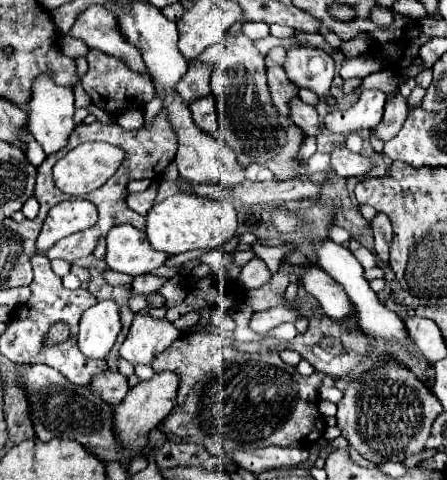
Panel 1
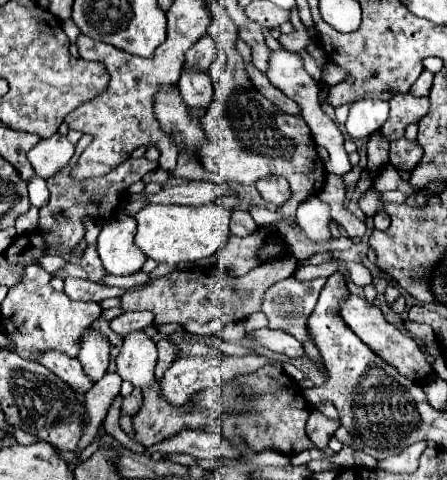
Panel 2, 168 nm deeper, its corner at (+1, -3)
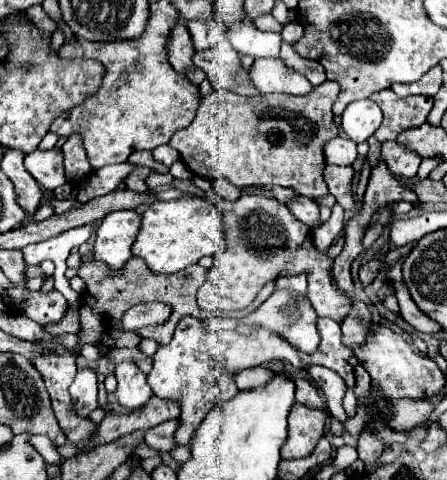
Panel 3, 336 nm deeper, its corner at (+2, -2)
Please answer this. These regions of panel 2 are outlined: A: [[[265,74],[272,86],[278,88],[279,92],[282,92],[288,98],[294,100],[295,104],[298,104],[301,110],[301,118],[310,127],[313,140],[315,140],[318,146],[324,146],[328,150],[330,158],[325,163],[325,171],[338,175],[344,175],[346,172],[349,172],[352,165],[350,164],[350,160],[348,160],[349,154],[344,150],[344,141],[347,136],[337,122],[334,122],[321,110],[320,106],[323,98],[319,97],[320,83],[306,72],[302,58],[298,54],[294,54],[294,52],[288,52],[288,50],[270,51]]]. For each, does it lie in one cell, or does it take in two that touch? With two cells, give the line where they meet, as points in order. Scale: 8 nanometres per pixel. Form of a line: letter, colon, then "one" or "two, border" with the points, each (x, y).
A: one

